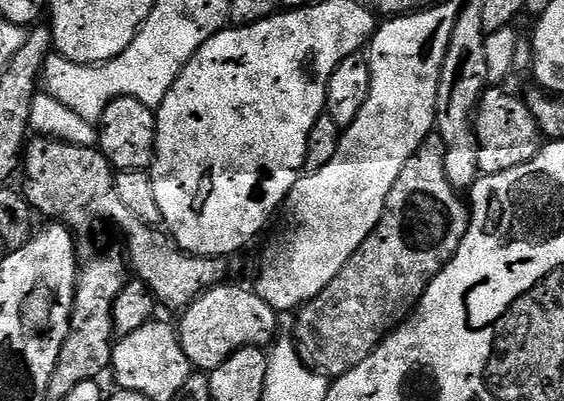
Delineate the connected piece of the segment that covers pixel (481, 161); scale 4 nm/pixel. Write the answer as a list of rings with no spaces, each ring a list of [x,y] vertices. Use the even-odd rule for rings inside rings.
[[[502,86],[487,87],[474,118],[474,131],[478,133],[478,170],[488,176],[526,164],[536,158],[544,143],[540,126],[536,118],[532,118],[532,110],[528,110],[525,99],[504,89]]]

